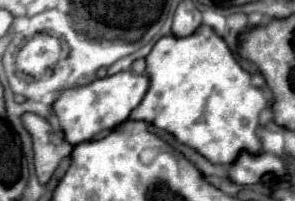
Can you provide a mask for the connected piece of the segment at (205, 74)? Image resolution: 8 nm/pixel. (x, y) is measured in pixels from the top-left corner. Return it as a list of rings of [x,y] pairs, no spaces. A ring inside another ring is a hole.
[[[202,24],[186,38],[160,38],[146,62],[150,88],[130,118],[172,132],[212,164],[234,164],[240,152],[258,154],[262,150],[256,128],[268,98],[260,88],[252,86],[250,74],[242,70],[228,44],[210,26]]]

